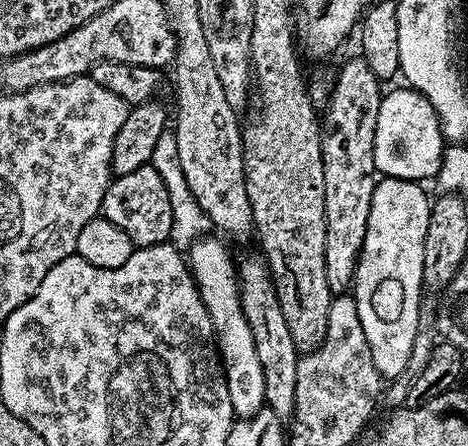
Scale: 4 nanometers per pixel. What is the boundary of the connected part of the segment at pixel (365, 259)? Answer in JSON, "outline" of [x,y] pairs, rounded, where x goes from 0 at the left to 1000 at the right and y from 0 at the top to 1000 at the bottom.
{"outline":[[[816,399],[801,410],[786,516],[752,639],[769,731],[778,731],[778,758],[795,776],[795,812],[821,848],[865,836],[895,738],[893,691],[906,661],[906,534],[915,534],[923,455],[902,422],[908,419],[900,410],[876,404]]]}

